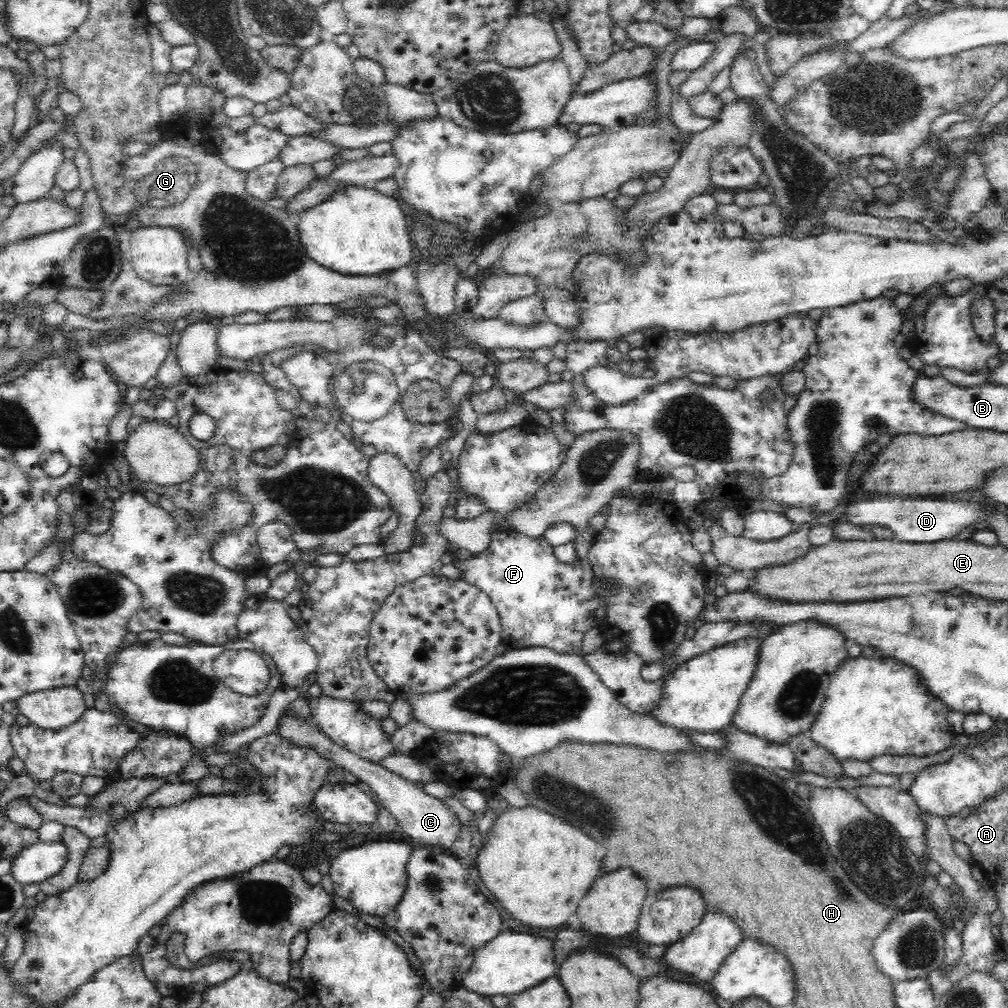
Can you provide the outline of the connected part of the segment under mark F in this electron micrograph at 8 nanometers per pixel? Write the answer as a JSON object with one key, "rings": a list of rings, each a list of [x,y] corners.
{"rings":[[[498,531],[492,535],[490,545],[483,552],[453,564],[462,572],[462,580],[484,591],[495,604],[501,620],[502,649],[548,647],[556,652],[580,655],[585,632],[591,628],[605,633],[608,631],[608,598],[615,596],[618,584],[610,576],[596,575],[587,558],[570,557],[565,564],[560,562],[544,535],[531,539],[516,531]]]}

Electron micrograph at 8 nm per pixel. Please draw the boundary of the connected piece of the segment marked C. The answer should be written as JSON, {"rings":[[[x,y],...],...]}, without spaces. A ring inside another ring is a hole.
{"rings":[[[289,716],[280,718],[278,730],[280,735],[288,737],[296,745],[308,745],[311,748],[316,748],[321,754],[336,763],[338,768],[348,771],[348,773],[356,776],[360,782],[368,784],[372,794],[376,797],[377,803],[392,814],[399,828],[404,831],[404,834],[410,836],[413,842],[419,845],[424,844],[426,847],[438,846],[449,850],[452,848],[463,824],[456,812],[444,802],[444,799],[430,796],[422,788],[416,787],[414,783],[405,780],[402,776],[383,768],[379,764],[367,762],[360,756],[341,748],[340,745],[334,745],[334,742],[329,740],[320,729],[306,727],[303,723],[289,718]]]}

